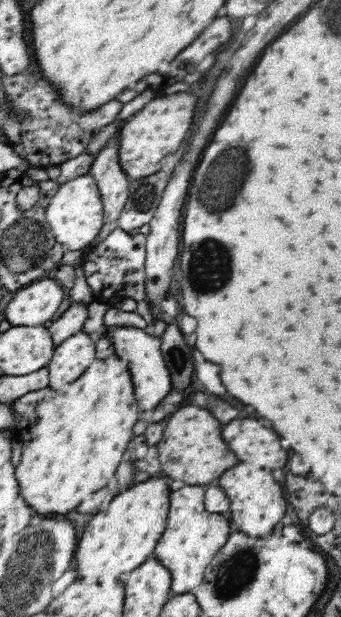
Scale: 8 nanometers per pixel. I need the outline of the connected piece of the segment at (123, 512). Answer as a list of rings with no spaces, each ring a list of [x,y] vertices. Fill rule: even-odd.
[[[151,477],[125,489],[113,497],[105,510],[91,518],[73,556],[77,582],[95,584],[125,577],[152,556],[165,532],[169,516],[171,488],[163,479]]]

